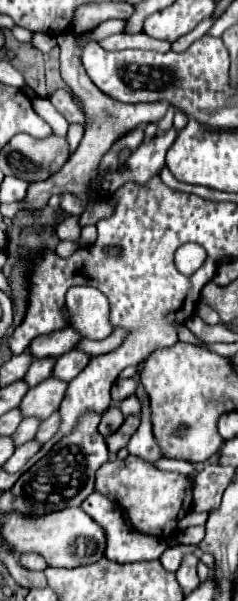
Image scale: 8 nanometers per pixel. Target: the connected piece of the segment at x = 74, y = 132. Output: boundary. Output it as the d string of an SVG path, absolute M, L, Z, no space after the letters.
M71 124L67 132L67 141L69 144L70 154L72 154L78 147L84 135L84 128L80 124Z

